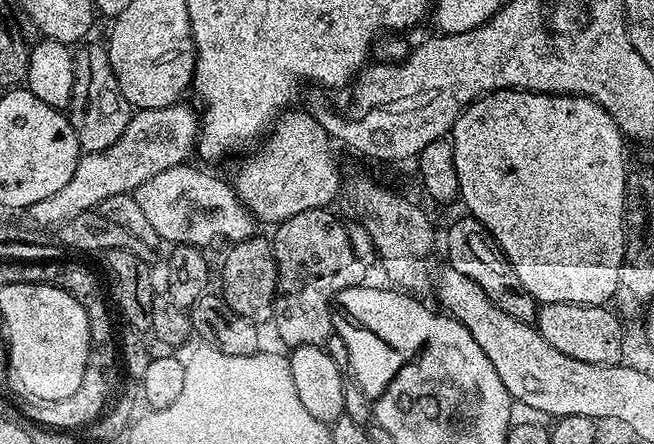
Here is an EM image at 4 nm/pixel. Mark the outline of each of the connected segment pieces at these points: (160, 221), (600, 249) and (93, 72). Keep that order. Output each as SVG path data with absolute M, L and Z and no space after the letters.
M185 162L162 170L134 192L138 207L154 225L161 241L169 240L169 245L172 246L192 244L204 250L207 249L207 244L212 244L215 240L228 239L228 242L235 242L252 237L257 231L257 221L248 207L236 197L235 187L229 181L227 184L190 165L191 163Z
M504 88L481 96L465 108L463 114L450 129L450 141L453 148L454 166L457 167L459 199L464 199L467 211L482 226L486 226L488 235L504 251L504 257L514 266L522 286L530 290L532 297L541 305L550 303L572 303L589 305L607 305L618 290L618 270L622 270L624 257L624 191L626 190L626 155L624 144L626 137L620 133L614 118L606 114L598 102L585 96L558 96L551 92L522 92L514 88Z
M103 47L96 48L93 52L77 51L74 59L74 90L66 109L67 118L74 126L74 134L85 153L106 150L121 138L133 116L133 109L122 94L122 86L118 86L118 78Z

